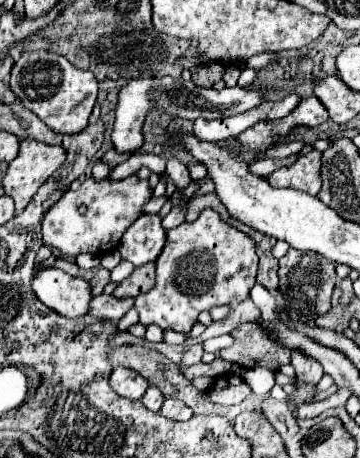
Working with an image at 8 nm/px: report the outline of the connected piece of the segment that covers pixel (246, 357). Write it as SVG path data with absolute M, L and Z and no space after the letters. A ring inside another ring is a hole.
M247 322L237 326L233 332L233 346L225 348L219 352L223 360L229 360L233 364L239 364L243 368L269 368L269 370L279 370L283 364L289 362L287 354L283 348L277 348L269 336L265 336L265 330L257 322Z

